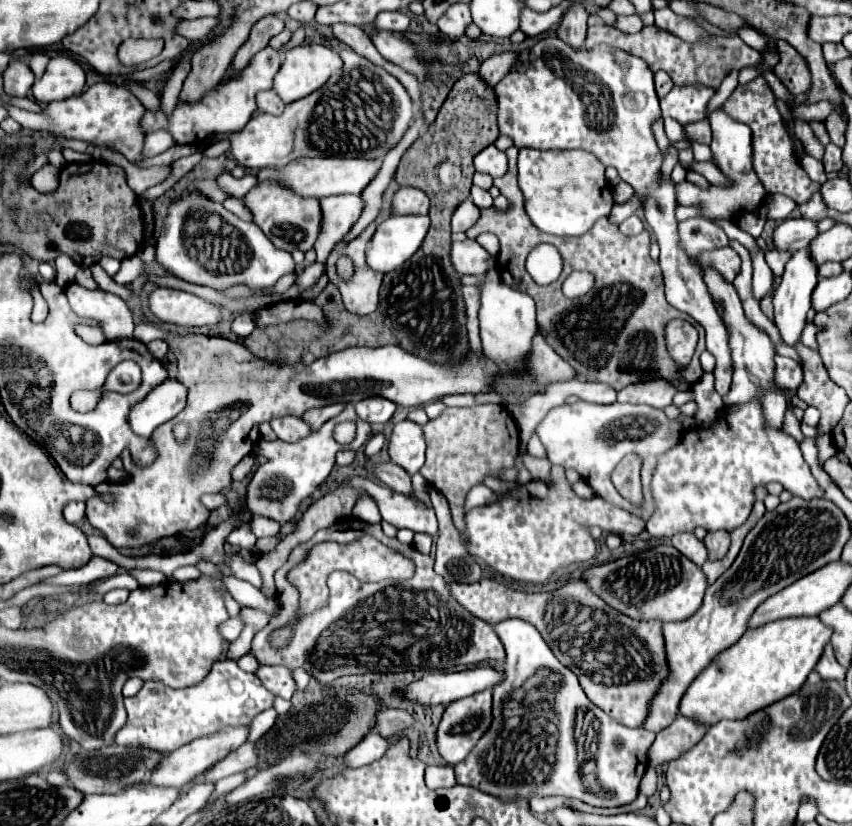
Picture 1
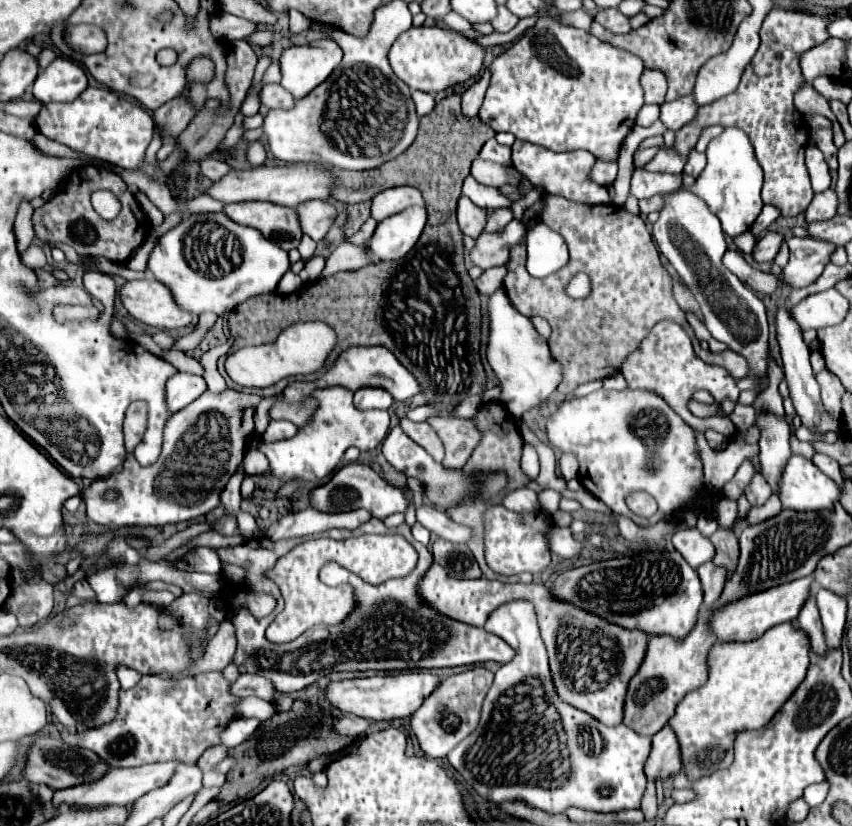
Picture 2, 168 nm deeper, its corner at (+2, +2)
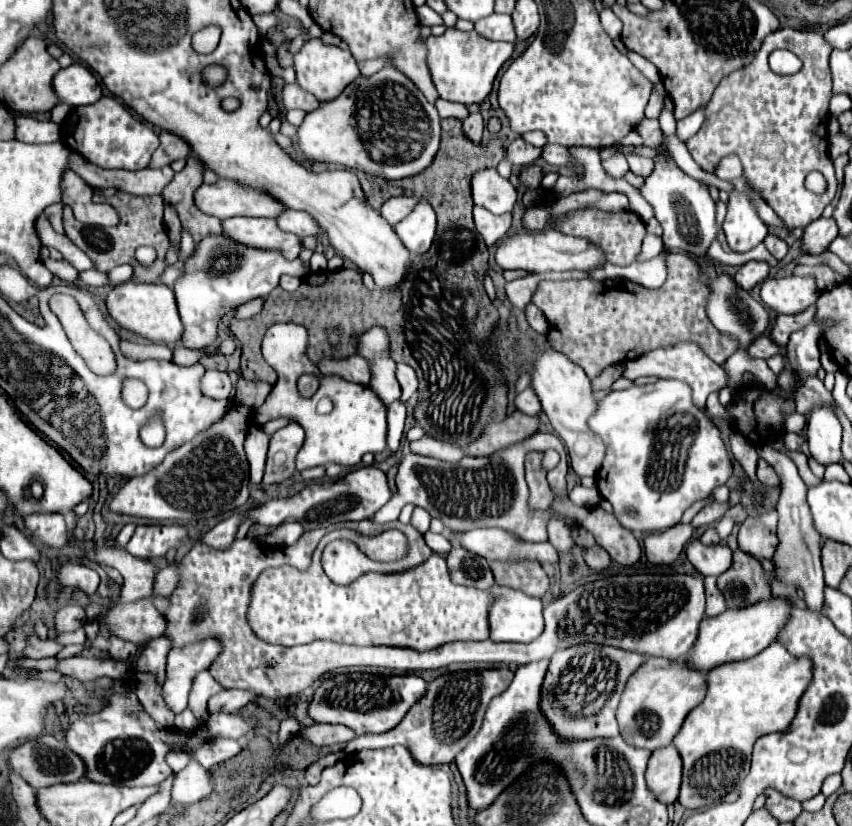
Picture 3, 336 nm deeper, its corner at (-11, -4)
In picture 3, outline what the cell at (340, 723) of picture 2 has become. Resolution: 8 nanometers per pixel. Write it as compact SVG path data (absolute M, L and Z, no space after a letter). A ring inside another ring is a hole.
M314 723L308 729L302 729L304 737L312 741L314 745L336 745L336 743L346 743L356 737L356 733L346 727L346 725L326 725L326 723Z

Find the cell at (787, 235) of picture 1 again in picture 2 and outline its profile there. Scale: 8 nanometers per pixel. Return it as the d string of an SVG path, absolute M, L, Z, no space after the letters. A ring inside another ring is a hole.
M773 231L773 233L767 233L765 237L761 237L755 245L755 249L751 251L751 257L757 261L757 263L767 263L767 261L773 261L777 251L779 251L779 245L783 241L783 235L779 231Z

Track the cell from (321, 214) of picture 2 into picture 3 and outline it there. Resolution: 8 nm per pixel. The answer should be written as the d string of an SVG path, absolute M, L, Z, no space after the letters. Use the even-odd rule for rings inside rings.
M288 209L286 213L282 213L282 217L276 217L276 221L278 221L280 229L296 233L302 239L308 235L320 235L320 231L322 231L320 225L316 223L316 219L306 211Z

